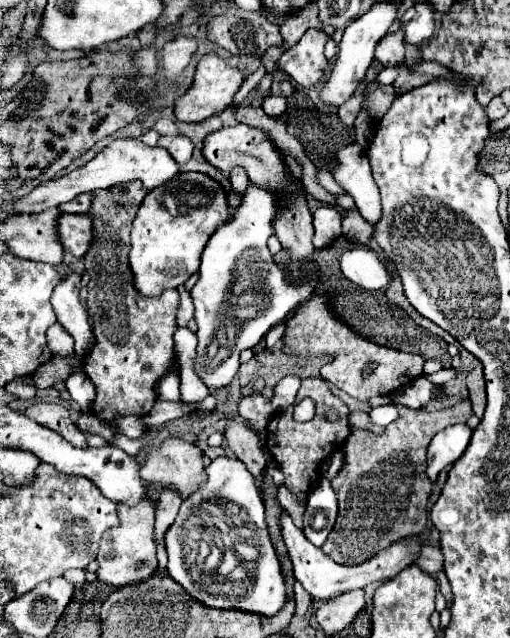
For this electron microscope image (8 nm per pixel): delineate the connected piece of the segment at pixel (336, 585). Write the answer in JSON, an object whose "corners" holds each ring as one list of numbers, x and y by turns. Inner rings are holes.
{"corners":[[280,507,278,523,280,523,282,541,284,541,286,549,288,549,290,561,292,561,294,577,302,583,302,587,308,591,308,595,314,601,326,601,326,599,336,597,338,593,344,593,344,591,350,591,350,589,358,589,358,587,366,587,370,583,382,583,382,581,392,579,394,575,398,575,398,571,402,571,404,567,408,567,414,561,414,557,418,553,418,547,424,543,424,539,420,535,412,535,412,537,406,537,404,541,398,541,398,543,390,545,388,549,376,553,372,559,368,559,368,561,364,561,360,565,338,565,322,549,314,547,304,537,304,533,300,529,296,529,296,525,292,523,290,513,284,507]]}

